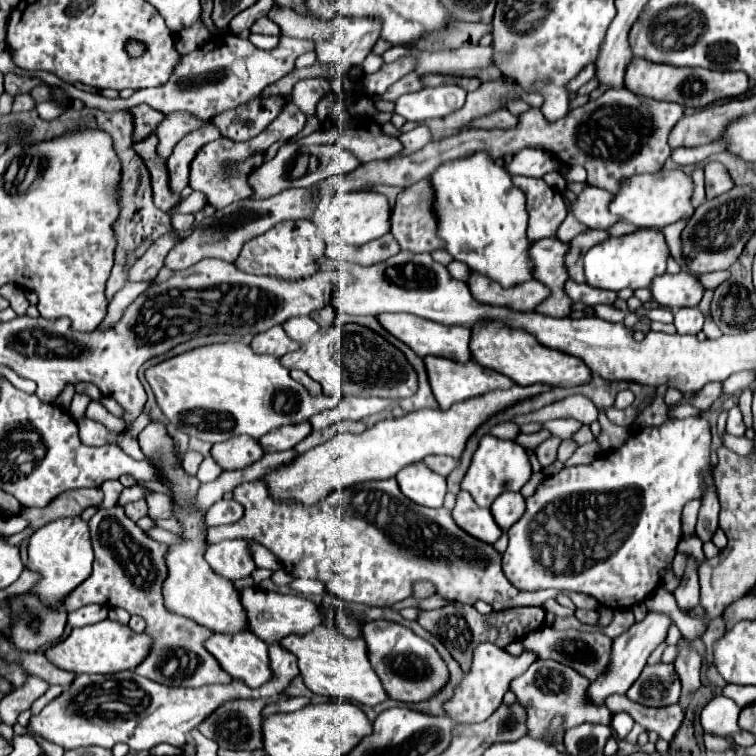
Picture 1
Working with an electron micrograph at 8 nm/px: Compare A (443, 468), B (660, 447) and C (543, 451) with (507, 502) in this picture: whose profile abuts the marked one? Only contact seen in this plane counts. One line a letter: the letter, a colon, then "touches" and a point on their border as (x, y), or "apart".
A: apart
B: touches (519, 517)
C: apart

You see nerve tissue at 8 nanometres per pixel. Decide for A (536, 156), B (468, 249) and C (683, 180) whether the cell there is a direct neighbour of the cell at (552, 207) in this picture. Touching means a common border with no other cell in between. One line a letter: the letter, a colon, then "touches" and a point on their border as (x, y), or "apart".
A: touches (527, 176)
B: touches (525, 207)
C: apart

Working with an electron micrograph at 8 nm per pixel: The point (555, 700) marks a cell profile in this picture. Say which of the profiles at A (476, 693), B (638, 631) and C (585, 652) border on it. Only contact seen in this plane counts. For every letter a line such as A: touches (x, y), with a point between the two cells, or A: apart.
A: touches (520, 674)
B: touches (590, 698)
C: touches (567, 666)

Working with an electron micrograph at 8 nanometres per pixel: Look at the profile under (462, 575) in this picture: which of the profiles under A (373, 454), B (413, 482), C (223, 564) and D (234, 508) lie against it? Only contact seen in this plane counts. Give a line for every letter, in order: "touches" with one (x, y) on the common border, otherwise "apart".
A: touches (325, 495)
B: touches (410, 499)
C: touches (228, 539)
D: touches (235, 521)

